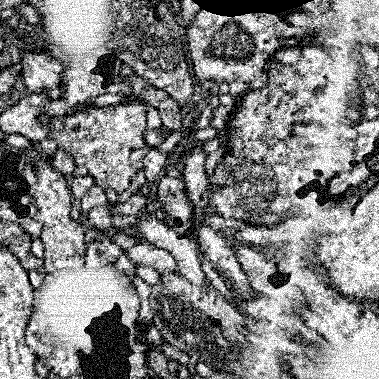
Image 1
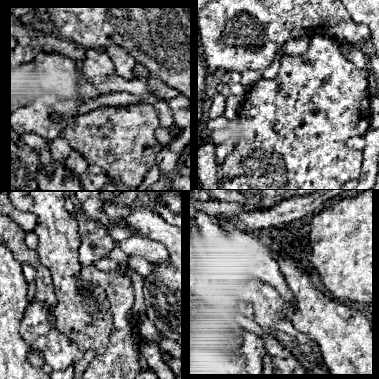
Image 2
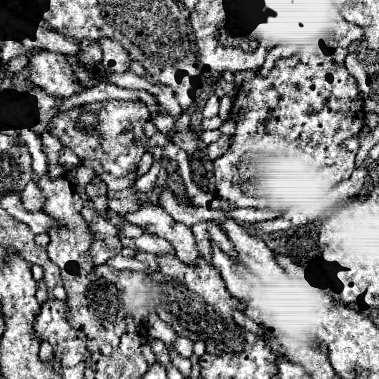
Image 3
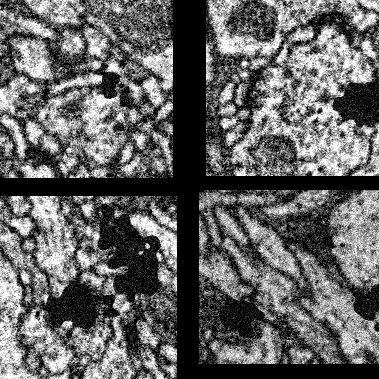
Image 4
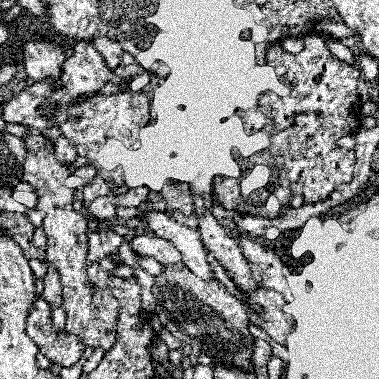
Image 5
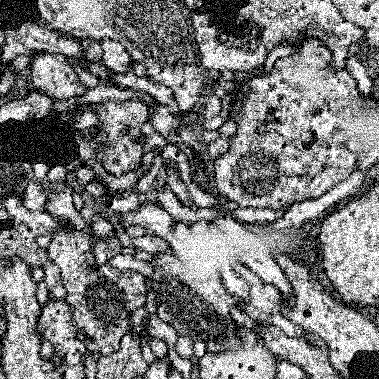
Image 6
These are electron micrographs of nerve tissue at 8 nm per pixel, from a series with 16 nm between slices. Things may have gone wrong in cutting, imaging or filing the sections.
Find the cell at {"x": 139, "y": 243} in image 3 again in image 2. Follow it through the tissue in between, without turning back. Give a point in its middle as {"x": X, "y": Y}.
{"x": 138, "y": 246}

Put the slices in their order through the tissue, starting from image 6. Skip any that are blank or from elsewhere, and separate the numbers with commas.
6, 3, 4, 2, 1, 5

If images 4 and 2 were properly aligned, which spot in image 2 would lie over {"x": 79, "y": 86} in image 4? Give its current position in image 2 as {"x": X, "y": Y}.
{"x": 106, "y": 106}

